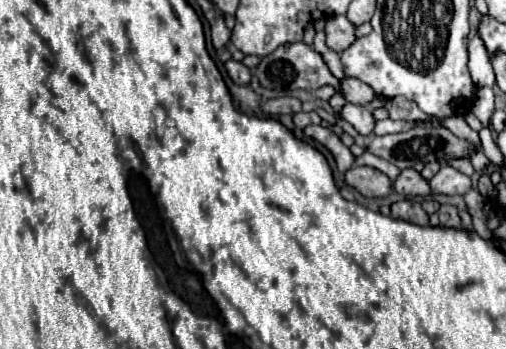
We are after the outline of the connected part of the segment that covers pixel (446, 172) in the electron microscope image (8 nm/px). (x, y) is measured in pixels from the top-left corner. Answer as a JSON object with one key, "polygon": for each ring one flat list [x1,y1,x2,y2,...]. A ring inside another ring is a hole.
{"polygon":[[443,165,439,173,429,181,429,185,433,193,441,195,465,195,473,187,471,177,467,177,465,173,461,173,451,165]]}

